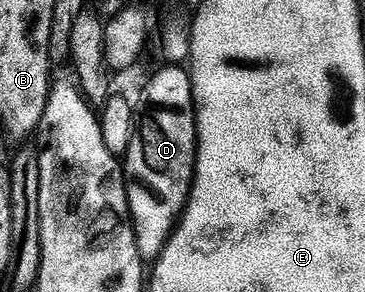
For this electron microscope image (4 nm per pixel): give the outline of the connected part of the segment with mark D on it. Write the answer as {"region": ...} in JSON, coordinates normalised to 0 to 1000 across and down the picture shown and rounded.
{"region":[[[455,219],[447,240],[433,240],[411,267],[400,295],[400,366],[384,377],[384,428],[375,435],[373,466],[359,479],[356,514],[340,531],[340,579],[351,599],[351,647],[356,685],[356,750],[367,764],[370,815],[378,825],[381,870],[395,890],[433,890],[466,825],[482,777],[490,771],[504,723],[521,688],[521,658],[532,647],[532,586],[542,575],[542,411],[532,360],[532,291],[521,281],[521,257],[496,223]]]}

